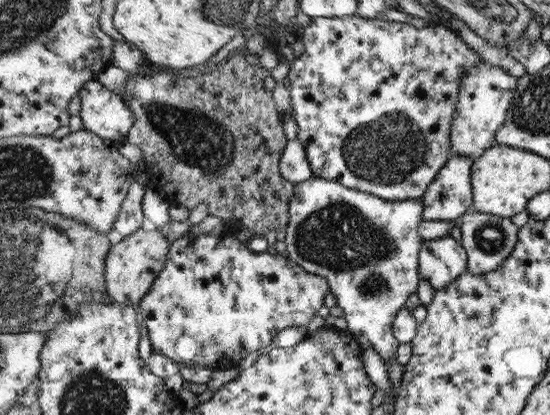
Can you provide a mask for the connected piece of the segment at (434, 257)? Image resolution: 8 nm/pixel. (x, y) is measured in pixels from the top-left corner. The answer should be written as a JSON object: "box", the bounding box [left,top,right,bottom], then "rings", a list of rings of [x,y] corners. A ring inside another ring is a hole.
{"box":[420,235,468,291],"rings":[[[451,235],[423,243],[423,248],[420,250],[420,279],[429,282],[434,291],[452,284],[461,277],[461,274],[467,272],[467,268],[468,252],[465,251],[463,244],[459,244]]]}

